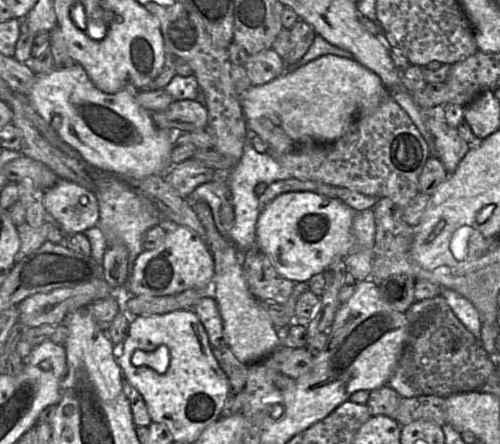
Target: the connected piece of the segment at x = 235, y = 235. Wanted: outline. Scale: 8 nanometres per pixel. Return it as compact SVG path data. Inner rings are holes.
M248 131L242 157L231 170L215 169L212 181L197 186L188 198L185 198L188 202L206 202L210 207L215 226L220 235L244 254L255 243L256 223L260 214L259 197L254 192L255 186L260 182L270 185L277 180L292 178L290 171L280 165L268 151L259 153L254 149L250 141L252 134ZM227 189L231 192L231 205L235 215L233 225L222 223L220 217L222 202L227 202Z

